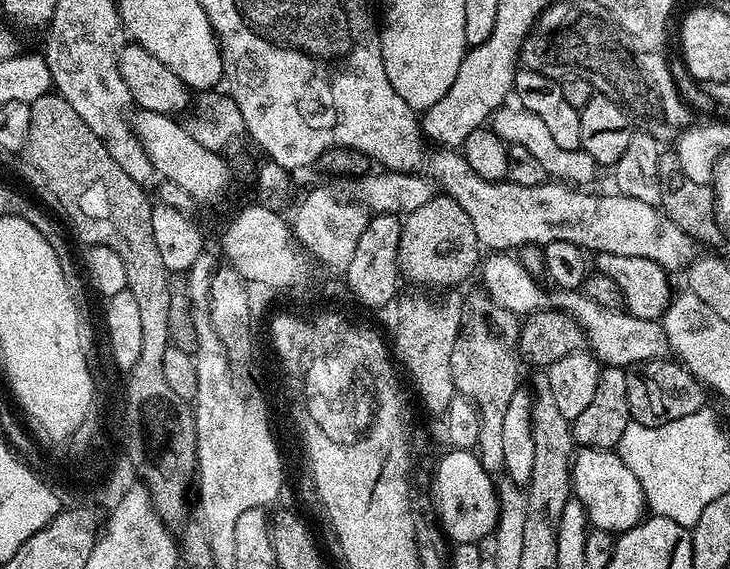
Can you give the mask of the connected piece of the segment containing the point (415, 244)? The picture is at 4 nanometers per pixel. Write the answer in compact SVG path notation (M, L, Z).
M437 194L430 202L407 213L401 221L399 262L401 273L422 285L448 290L459 287L480 262L480 245L466 210L449 196Z

